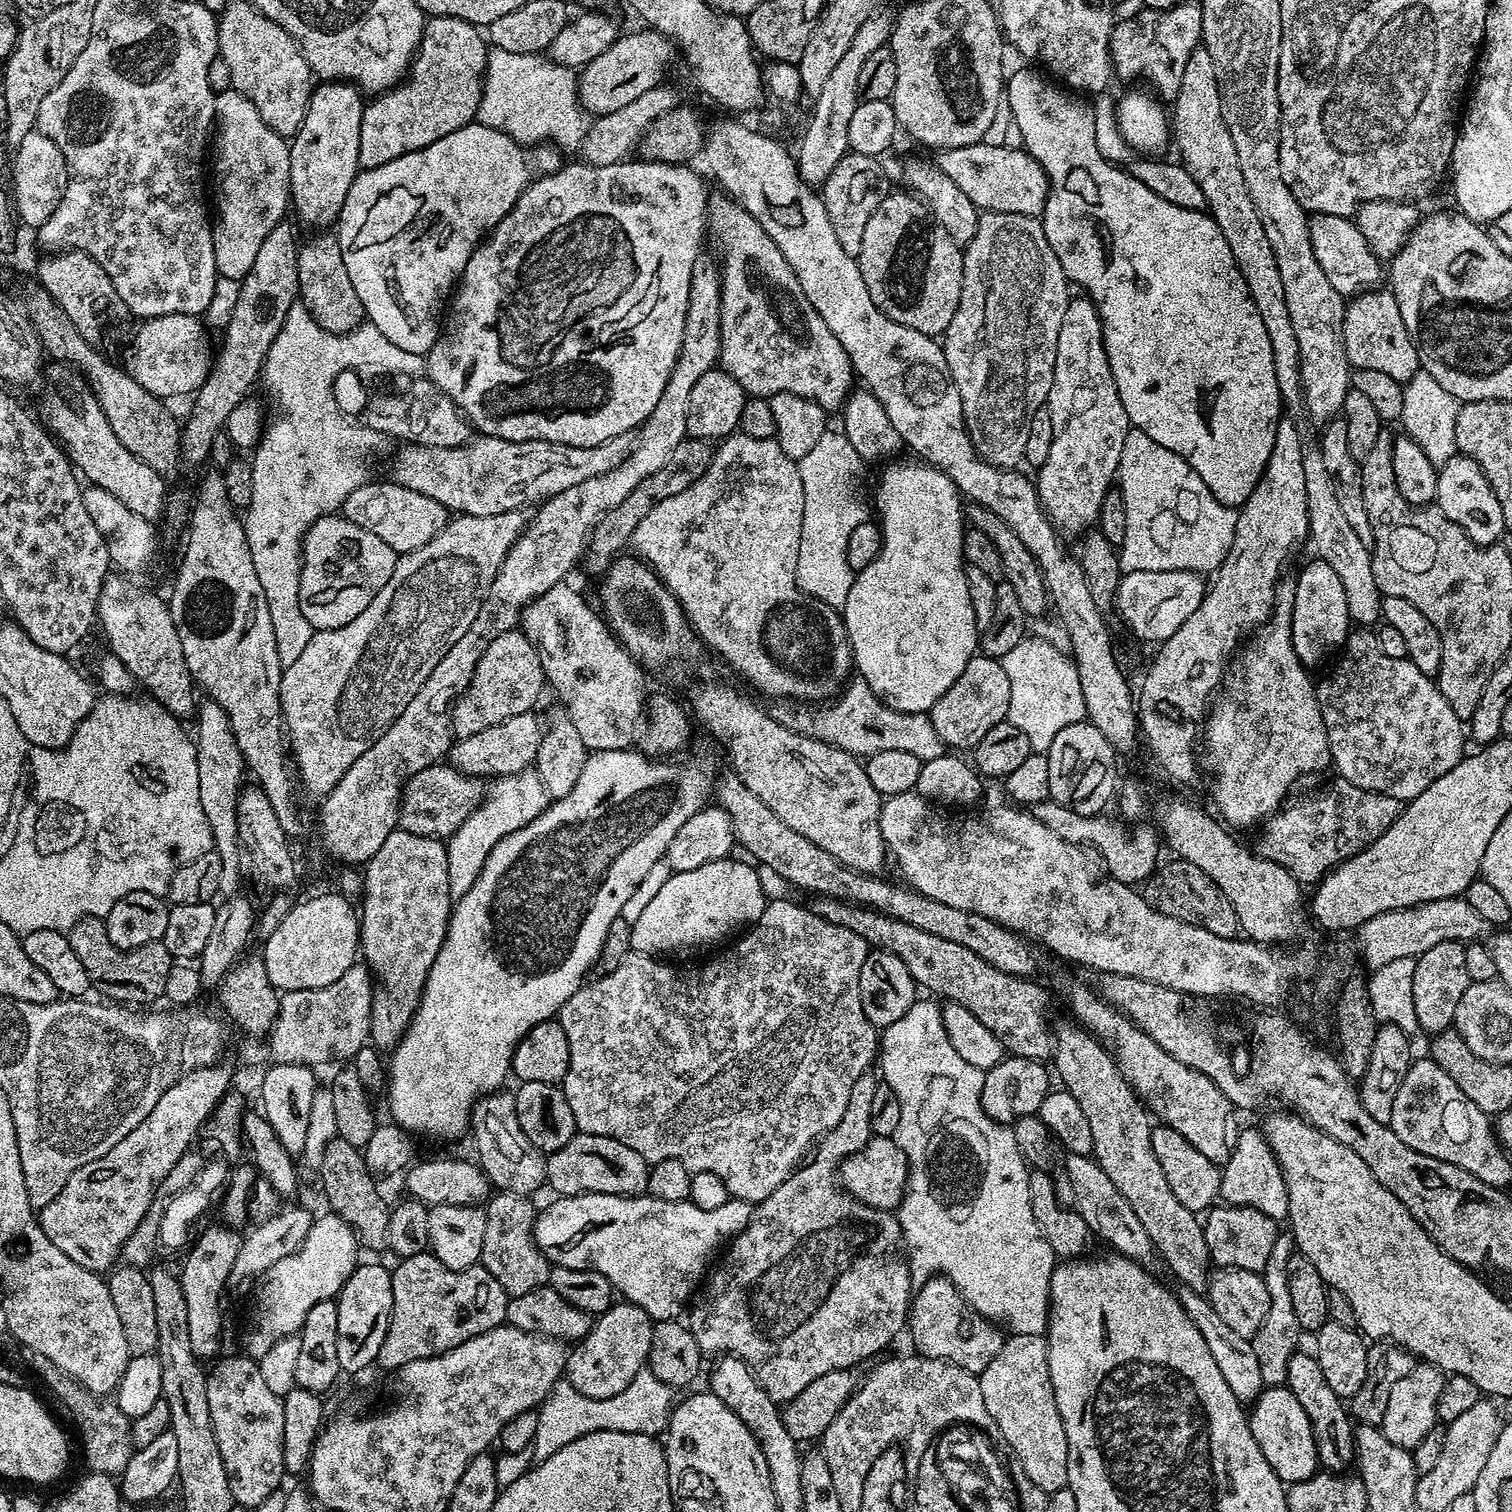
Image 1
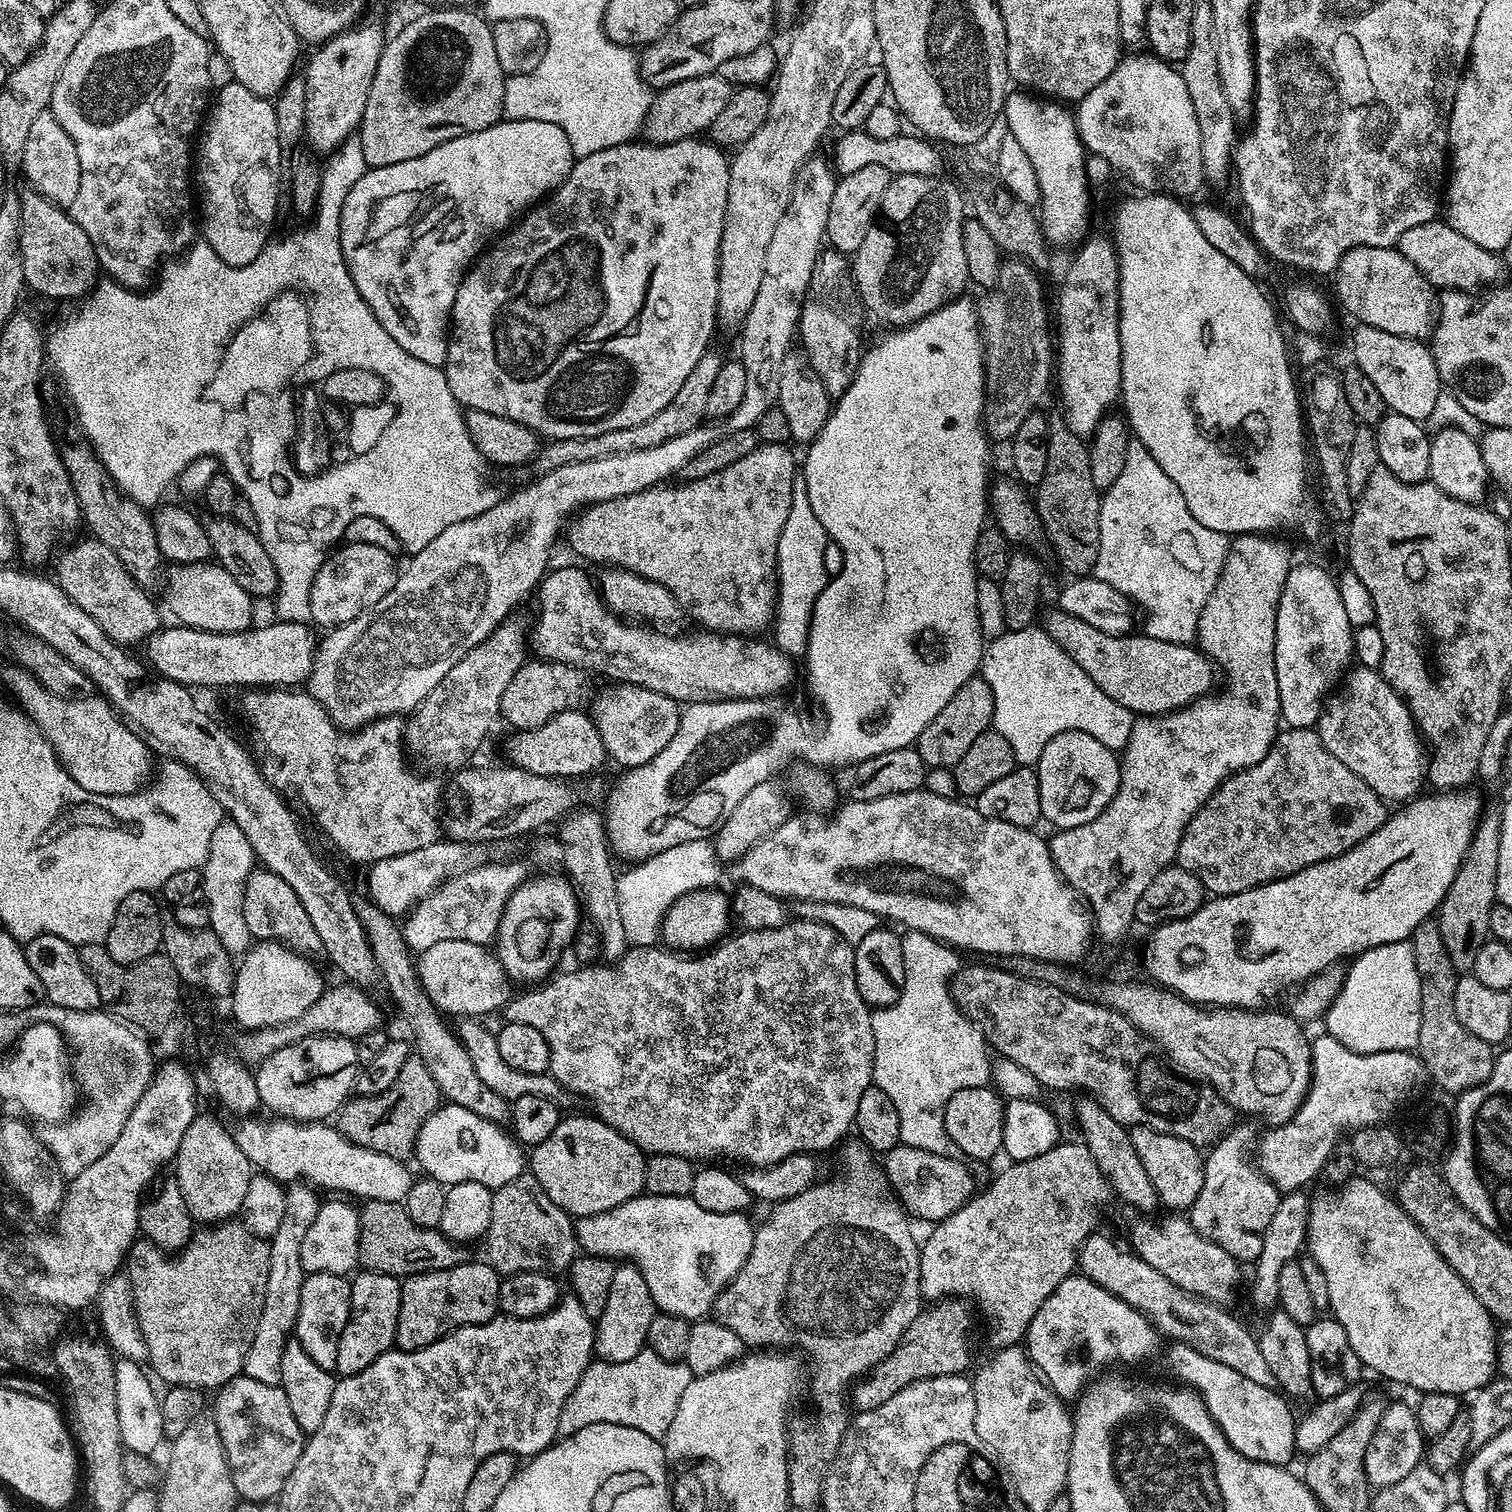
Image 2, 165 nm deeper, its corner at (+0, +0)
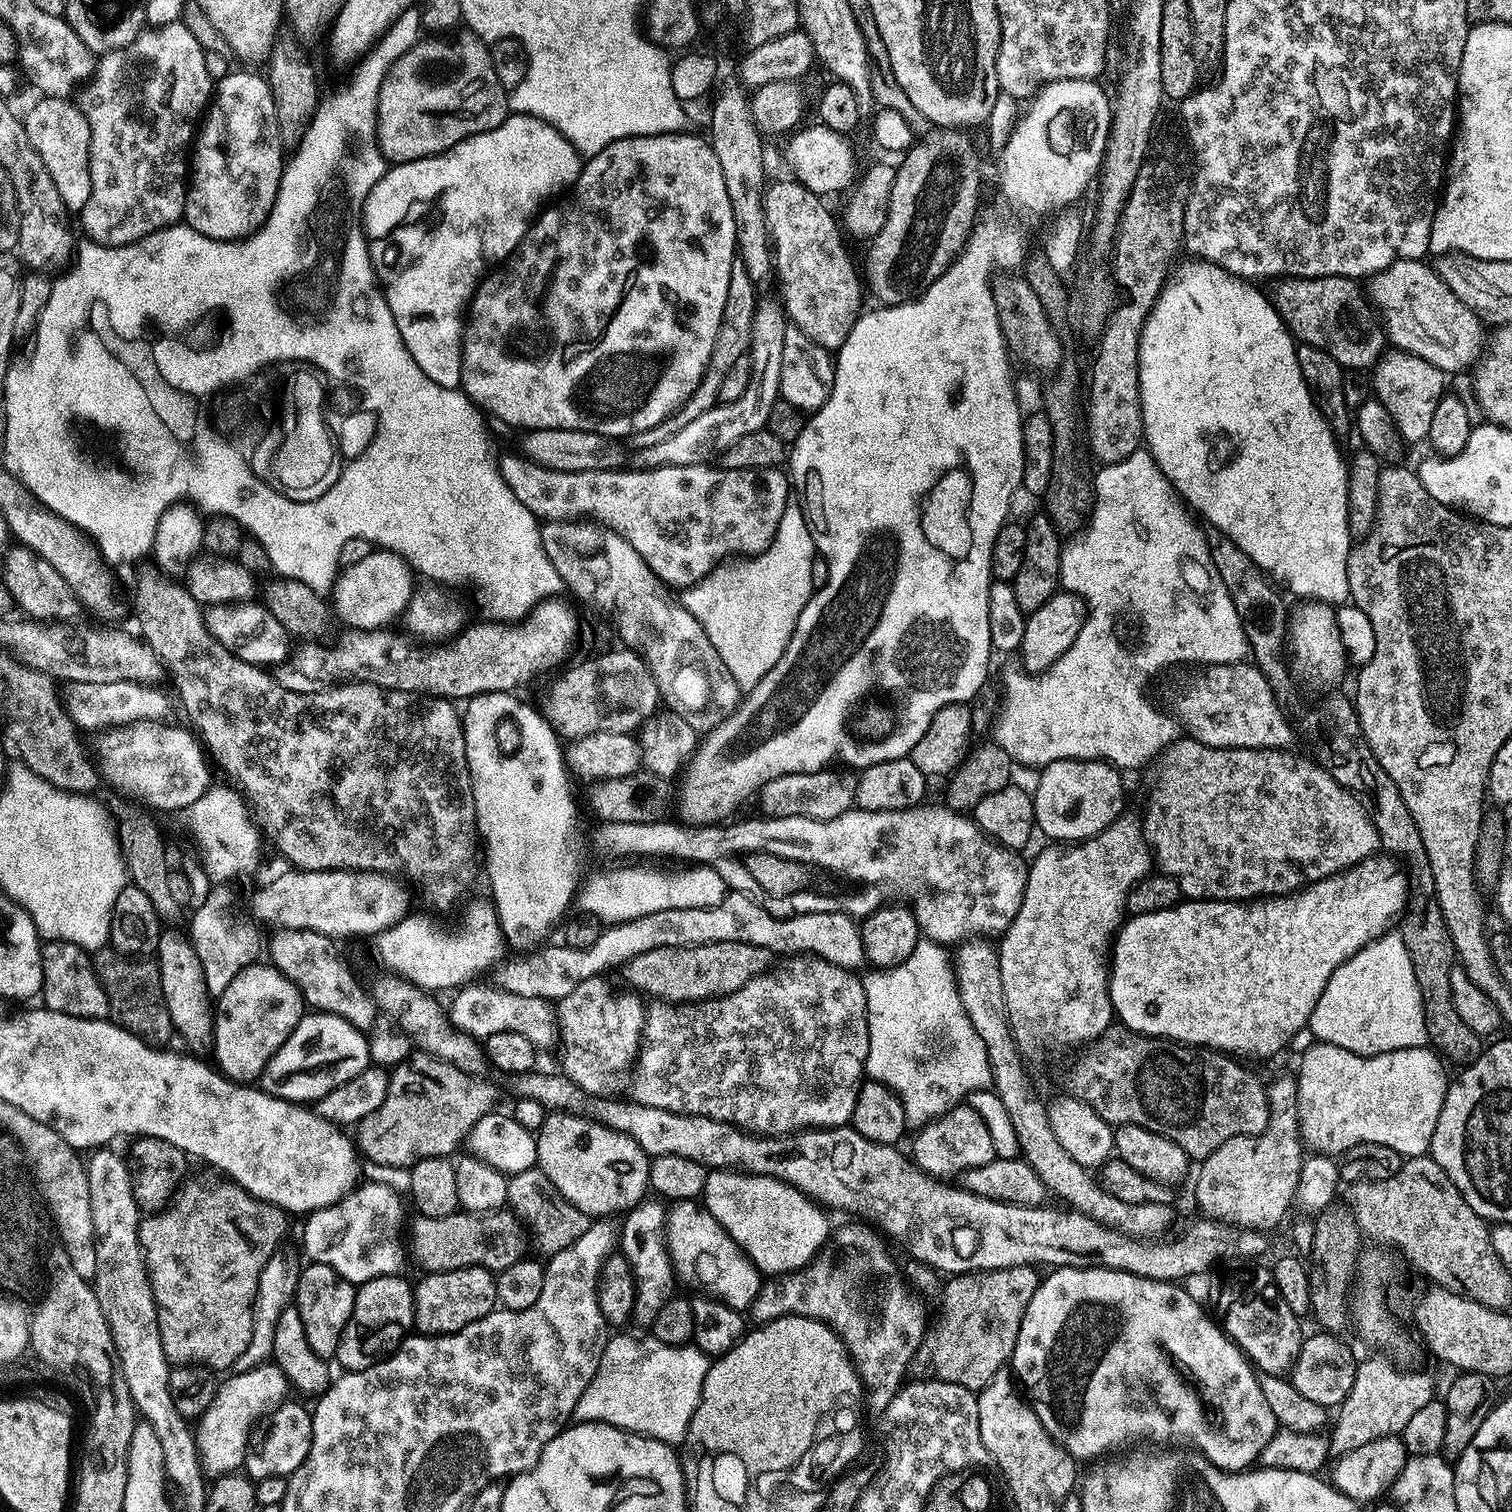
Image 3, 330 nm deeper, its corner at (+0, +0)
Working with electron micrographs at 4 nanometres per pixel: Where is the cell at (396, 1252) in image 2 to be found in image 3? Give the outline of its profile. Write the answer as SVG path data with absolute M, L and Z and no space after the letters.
M457 1210L453 1216L430 1218L417 1215L412 1224L410 1254L429 1272L445 1272L459 1268L485 1268L493 1274L525 1259L526 1229L511 1210L499 1212L466 1212Z

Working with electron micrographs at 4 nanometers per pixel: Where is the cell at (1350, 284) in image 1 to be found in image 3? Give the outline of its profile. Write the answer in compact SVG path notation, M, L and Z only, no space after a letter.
M1424 260L1394 262L1367 281L1366 292L1383 323L1387 343L1393 349L1414 354L1438 366L1446 374L1460 372L1463 368L1471 369L1485 351L1485 323L1475 316L1470 307L1466 306L1453 290L1450 290L1431 263L1428 265Z

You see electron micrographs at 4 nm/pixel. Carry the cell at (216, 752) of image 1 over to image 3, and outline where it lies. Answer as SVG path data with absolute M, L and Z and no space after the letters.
M216 886L213 887L212 893L191 913L192 916L192 933L190 939L194 950L198 956L198 962L202 966L202 974L206 978L209 997L219 998L222 990L230 986L230 982L246 966L257 963L261 959L262 940L256 933L253 923L235 924L234 921L228 920L228 911L232 908L231 887Z

